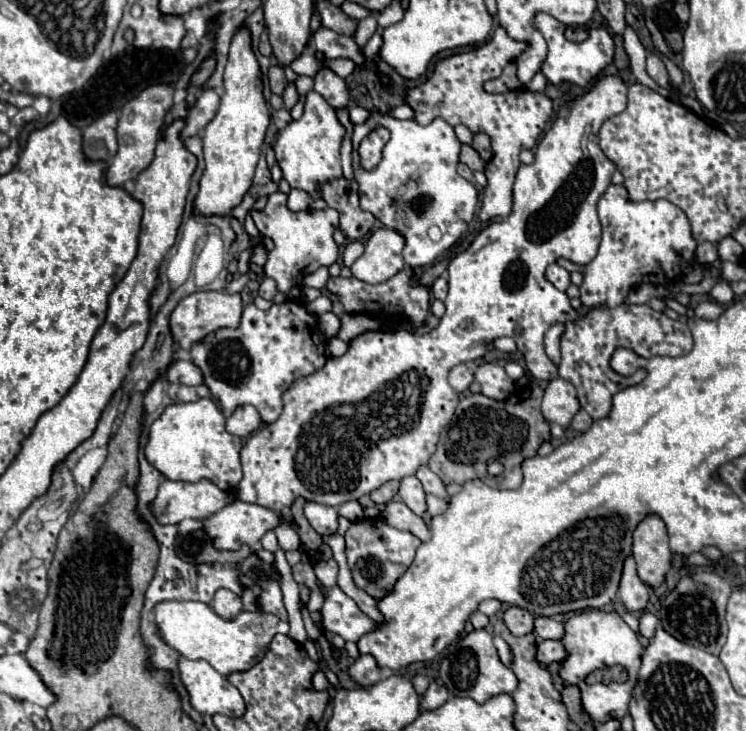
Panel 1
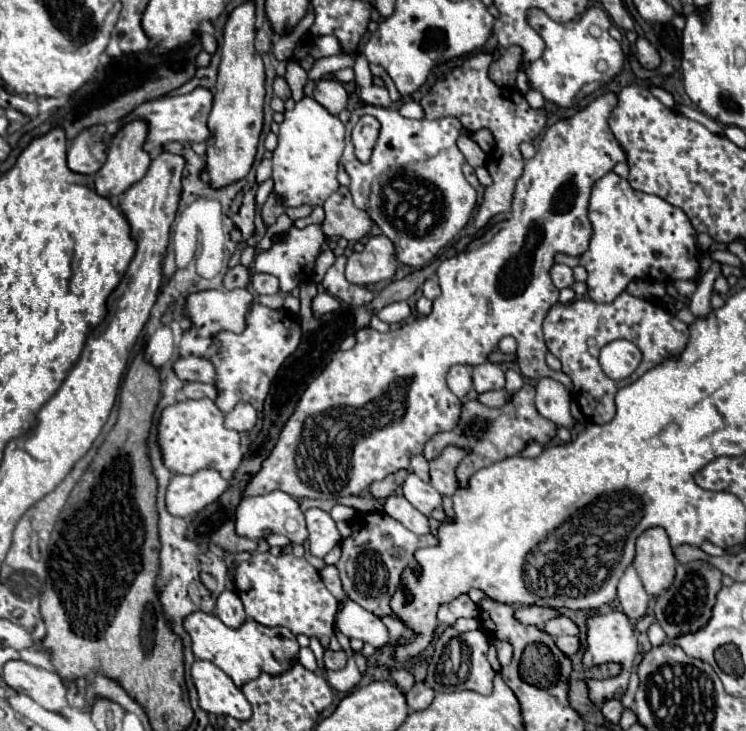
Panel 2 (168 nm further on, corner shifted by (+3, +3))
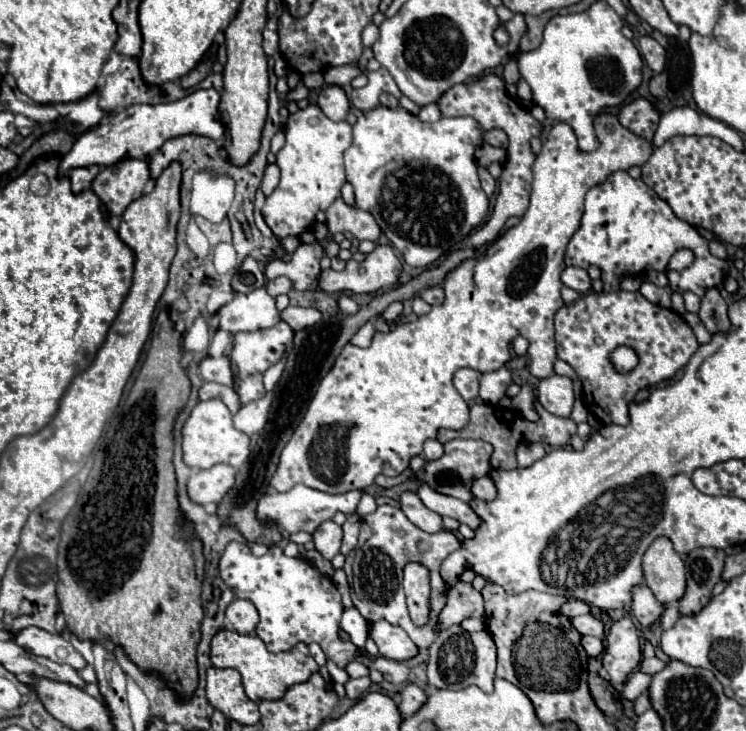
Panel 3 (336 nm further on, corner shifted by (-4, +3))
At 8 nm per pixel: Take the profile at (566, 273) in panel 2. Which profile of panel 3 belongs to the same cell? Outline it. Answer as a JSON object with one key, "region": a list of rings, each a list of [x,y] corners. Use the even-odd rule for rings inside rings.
{"region":[[[569,266],[569,268],[563,270],[561,280],[563,280],[565,286],[577,290],[579,294],[585,294],[585,292],[591,290],[591,278],[589,278],[589,274],[587,274],[585,268],[573,268],[573,266]]]}

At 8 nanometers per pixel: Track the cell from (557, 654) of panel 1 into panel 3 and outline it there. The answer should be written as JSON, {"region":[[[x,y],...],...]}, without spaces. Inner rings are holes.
{"region":[[[583,636],[583,648],[587,650],[589,656],[601,656],[603,652],[603,640],[595,638],[595,636]]]}

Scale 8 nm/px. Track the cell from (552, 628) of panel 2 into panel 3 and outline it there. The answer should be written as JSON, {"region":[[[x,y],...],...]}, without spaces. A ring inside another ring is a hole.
{"region":[[[585,614],[585,616],[579,616],[579,618],[571,618],[573,626],[585,636],[585,634],[591,634],[591,636],[597,636],[601,638],[603,632],[605,632],[605,624],[601,620],[597,620],[595,616],[591,614]]]}

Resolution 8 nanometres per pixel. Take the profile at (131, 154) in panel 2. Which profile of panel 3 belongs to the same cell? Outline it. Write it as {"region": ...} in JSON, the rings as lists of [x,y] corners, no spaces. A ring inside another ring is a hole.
{"region":[[[125,160],[109,168],[101,168],[91,190],[107,206],[109,216],[121,216],[125,208],[143,194],[149,180],[149,166],[145,160]]]}

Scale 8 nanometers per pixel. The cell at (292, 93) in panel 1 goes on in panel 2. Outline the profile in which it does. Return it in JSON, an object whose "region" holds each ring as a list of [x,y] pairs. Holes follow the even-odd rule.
{"region":[[[294,60],[288,62],[288,68],[286,68],[286,82],[292,90],[292,100],[298,102],[302,96],[304,96],[304,84],[306,84],[306,70],[302,66],[298,66]]]}

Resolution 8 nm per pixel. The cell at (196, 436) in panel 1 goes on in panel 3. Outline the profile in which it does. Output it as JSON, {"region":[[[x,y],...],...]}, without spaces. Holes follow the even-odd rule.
{"region":[[[207,400],[199,402],[191,416],[187,418],[183,426],[183,460],[187,466],[197,468],[211,468],[219,462],[231,464],[235,468],[243,466],[243,462],[249,458],[249,436],[239,432],[231,422],[231,412],[221,400]]]}

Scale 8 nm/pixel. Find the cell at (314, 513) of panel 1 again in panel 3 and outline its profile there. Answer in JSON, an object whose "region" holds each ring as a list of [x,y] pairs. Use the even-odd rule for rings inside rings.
{"region":[[[331,520],[323,522],[323,526],[319,526],[319,530],[313,532],[315,548],[317,548],[317,550],[321,552],[321,556],[325,556],[327,560],[331,560],[335,554],[339,554],[341,540],[343,540],[343,530],[341,530],[341,526],[337,526],[337,524],[331,522]]]}

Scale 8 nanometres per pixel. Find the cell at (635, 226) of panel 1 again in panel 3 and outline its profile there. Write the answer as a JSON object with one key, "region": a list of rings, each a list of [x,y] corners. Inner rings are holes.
{"region":[[[615,172],[603,184],[587,192],[585,212],[577,232],[567,244],[565,262],[567,266],[579,268],[587,268],[591,264],[599,266],[603,270],[603,290],[617,292],[619,280],[625,274],[641,274],[643,270],[665,272],[669,258],[679,248],[691,248],[695,252],[695,262],[687,270],[667,272],[673,292],[693,292],[703,296],[709,288],[723,284],[729,266],[725,260],[715,258],[709,252],[707,240],[691,224],[675,218],[667,202],[663,202],[643,180],[631,178],[627,172]]]}

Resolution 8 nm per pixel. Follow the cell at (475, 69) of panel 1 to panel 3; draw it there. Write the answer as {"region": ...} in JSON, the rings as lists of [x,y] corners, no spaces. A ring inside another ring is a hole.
{"region":[[[489,74],[473,84],[469,84],[467,88],[451,88],[449,92],[445,92],[439,98],[439,108],[443,112],[443,116],[471,116],[475,118],[483,130],[489,128],[501,128],[507,132],[509,136],[509,150],[507,150],[507,160],[503,164],[503,174],[499,178],[499,196],[495,200],[495,208],[491,218],[485,222],[485,226],[479,228],[479,232],[473,232],[470,235],[470,243],[479,248],[483,244],[491,244],[503,224],[507,222],[509,216],[523,216],[527,206],[529,206],[529,192],[531,192],[531,182],[533,182],[533,174],[531,174],[531,166],[535,162],[535,154],[531,150],[531,138],[541,134],[541,124],[529,114],[529,110],[525,110],[517,100],[509,98],[509,94],[503,90],[503,80],[497,78],[495,74]]]}

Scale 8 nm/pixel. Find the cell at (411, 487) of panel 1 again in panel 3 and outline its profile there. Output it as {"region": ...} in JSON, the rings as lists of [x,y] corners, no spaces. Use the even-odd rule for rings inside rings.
{"region":[[[421,484],[417,494],[423,500],[423,504],[427,508],[431,508],[433,512],[437,512],[441,516],[451,516],[451,518],[459,520],[461,524],[467,524],[471,530],[479,528],[481,518],[471,510],[471,506],[467,502],[461,502],[461,500],[445,496],[445,494],[439,494],[433,488],[429,488],[427,484]]]}

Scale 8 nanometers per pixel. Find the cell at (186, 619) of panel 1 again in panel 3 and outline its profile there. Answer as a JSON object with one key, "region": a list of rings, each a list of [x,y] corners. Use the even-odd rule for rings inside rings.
{"region":[[[221,630],[219,634],[215,634],[215,638],[211,642],[211,660],[213,660],[215,668],[235,668],[243,678],[243,688],[245,688],[247,696],[253,702],[279,700],[291,686],[307,682],[309,676],[319,670],[319,664],[313,660],[313,656],[309,654],[309,648],[305,644],[299,644],[289,652],[273,654],[265,648],[263,640],[257,634],[243,636],[239,632],[231,632],[231,630]]]}

